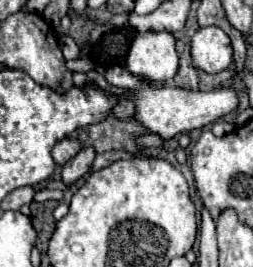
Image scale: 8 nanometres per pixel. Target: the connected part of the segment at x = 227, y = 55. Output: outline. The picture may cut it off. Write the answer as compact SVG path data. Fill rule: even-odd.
M201 27L191 39L191 57L193 65L207 73L227 69L233 63L229 35L219 27Z

